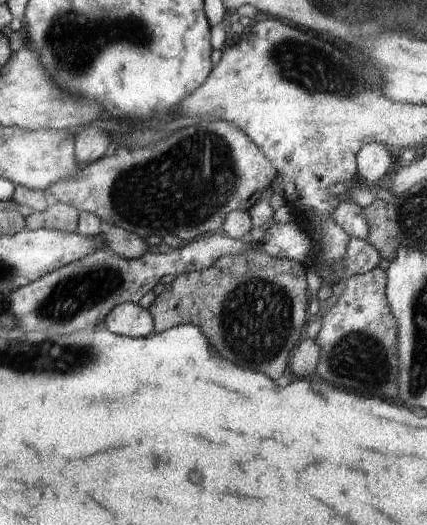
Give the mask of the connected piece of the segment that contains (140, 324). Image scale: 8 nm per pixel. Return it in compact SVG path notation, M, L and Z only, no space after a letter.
M126 302L117 305L103 322L110 332L129 338L145 338L154 333L154 320L139 304Z

